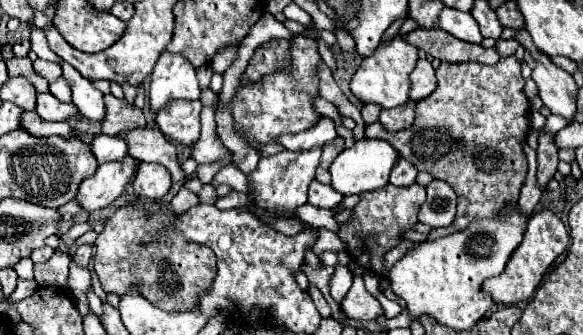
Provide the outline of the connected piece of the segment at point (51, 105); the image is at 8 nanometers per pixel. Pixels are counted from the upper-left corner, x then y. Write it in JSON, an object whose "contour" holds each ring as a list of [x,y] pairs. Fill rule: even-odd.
{"contour":[[[51,92],[37,94],[35,112],[37,112],[43,120],[49,120],[49,122],[59,122],[59,120],[65,120],[65,118],[77,114],[77,110],[73,108],[73,104],[65,104],[65,102],[61,102],[61,100],[57,100]]]}

